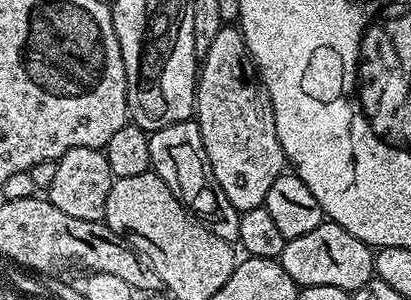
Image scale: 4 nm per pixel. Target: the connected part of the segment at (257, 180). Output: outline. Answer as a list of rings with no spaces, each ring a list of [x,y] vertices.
[[[228,23],[221,27],[218,35],[211,41],[209,51],[199,62],[194,120],[206,147],[206,159],[210,159],[210,171],[214,171],[214,179],[218,179],[218,187],[222,187],[226,199],[234,203],[240,214],[261,208],[274,179],[278,179],[278,175],[285,172],[286,162],[282,143],[278,143],[274,107],[260,81],[260,74],[256,72],[256,67],[248,56],[246,39],[235,24]]]

